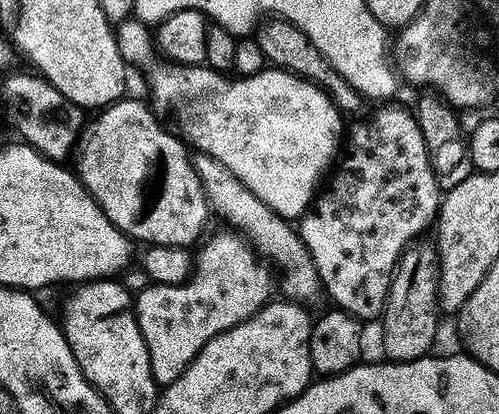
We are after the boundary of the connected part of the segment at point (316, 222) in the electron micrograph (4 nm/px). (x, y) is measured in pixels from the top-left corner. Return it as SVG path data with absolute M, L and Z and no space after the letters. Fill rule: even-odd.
M396 102L380 106L373 116L360 120L346 132L346 150L339 157L328 189L312 200L298 220L300 240L320 276L323 291L328 291L332 304L361 321L375 320L384 311L388 288L396 266L408 246L424 231L433 227L440 210L442 191L431 168L430 154L419 123L411 111L399 108Z

